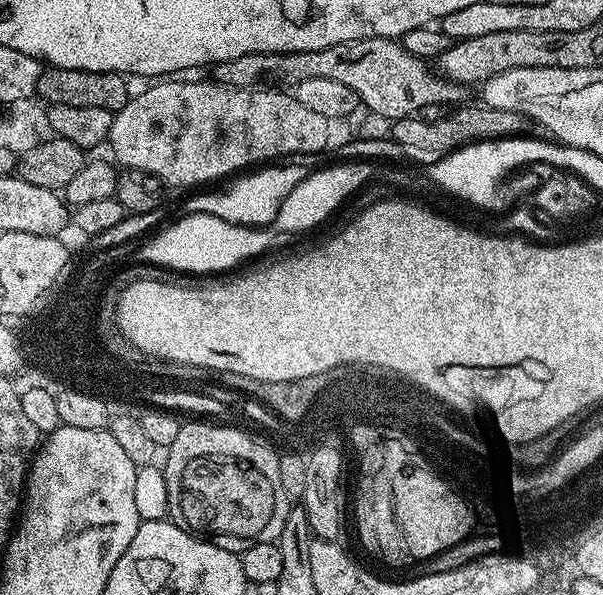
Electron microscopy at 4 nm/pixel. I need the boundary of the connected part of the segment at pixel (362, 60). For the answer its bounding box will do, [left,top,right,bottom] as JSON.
[215,39,469,121]

